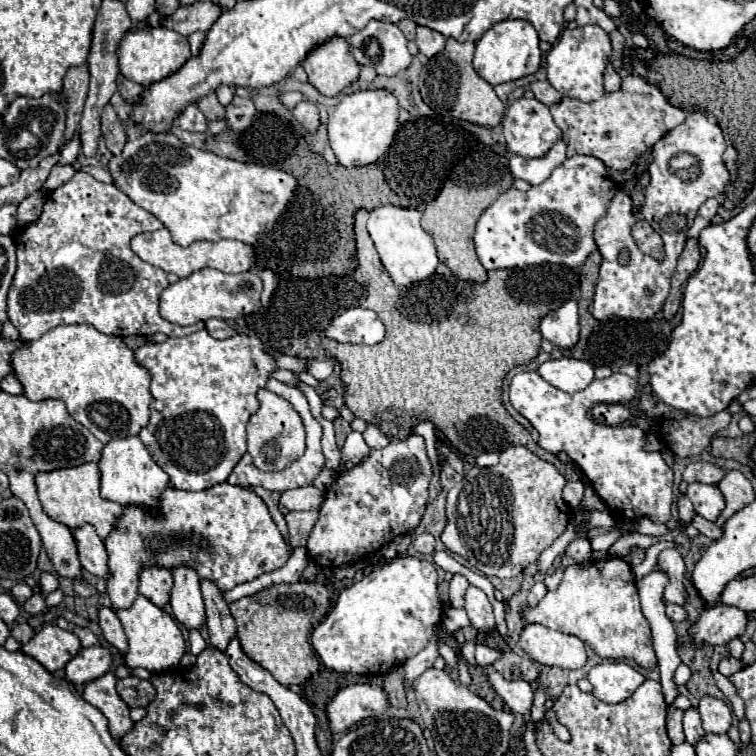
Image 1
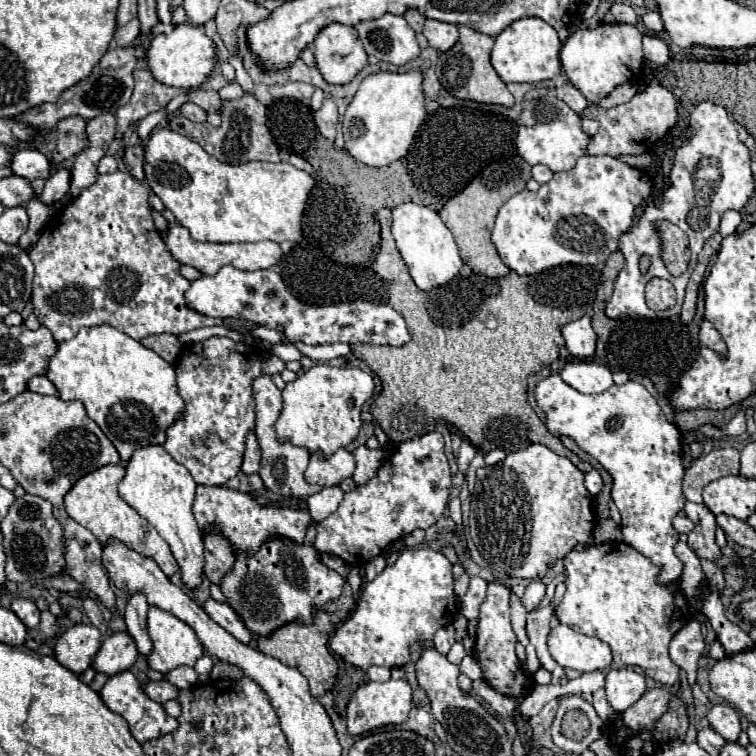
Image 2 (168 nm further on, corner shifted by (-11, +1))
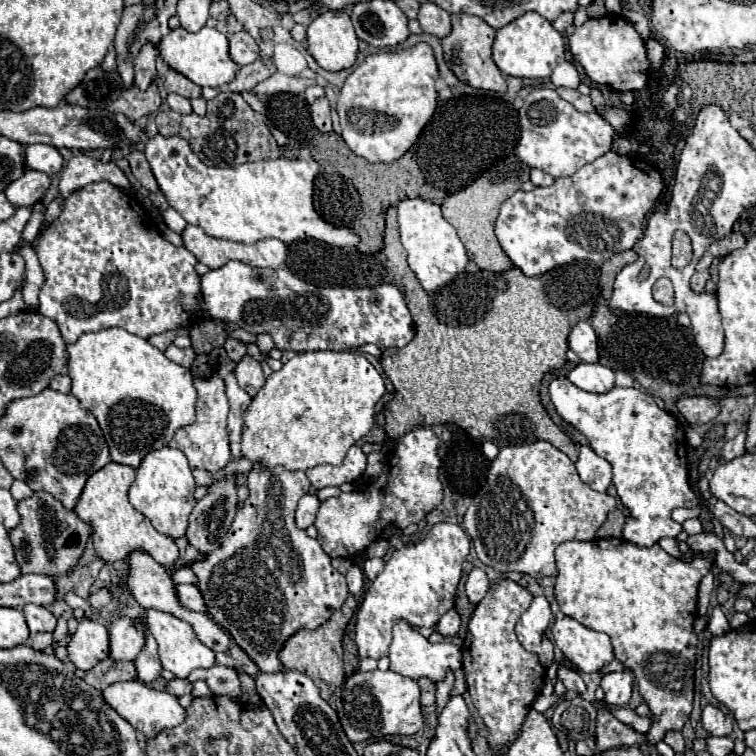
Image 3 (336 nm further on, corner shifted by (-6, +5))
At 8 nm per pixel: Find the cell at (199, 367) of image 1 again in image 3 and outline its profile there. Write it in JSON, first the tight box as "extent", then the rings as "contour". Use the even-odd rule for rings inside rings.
{"extent":[168,374,230,472],"contour":[[[216,374],[212,378],[194,380],[194,386],[198,390],[198,404],[196,404],[196,420],[190,426],[180,428],[172,442],[168,444],[170,448],[178,448],[186,454],[188,462],[192,468],[202,468],[208,472],[218,472],[222,470],[230,456],[230,446],[228,446],[228,432],[226,432],[226,416],[228,416],[228,398],[224,392],[224,380],[218,378]]]}

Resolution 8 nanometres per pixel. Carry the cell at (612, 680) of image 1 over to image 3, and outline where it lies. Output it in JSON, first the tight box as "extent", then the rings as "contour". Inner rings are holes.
{"extent":[600,670,634,706],"contour":[[[628,670],[624,672],[612,672],[612,674],[604,674],[602,682],[600,682],[602,690],[604,690],[604,702],[608,706],[624,706],[630,696],[632,696],[632,688],[634,688],[634,680],[632,674]]]}

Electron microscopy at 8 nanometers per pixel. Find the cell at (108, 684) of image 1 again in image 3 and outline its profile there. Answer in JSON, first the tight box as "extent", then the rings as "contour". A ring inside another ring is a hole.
{"extent":[104,680,186,744],"contour":[[[132,680],[132,682],[118,682],[118,684],[112,684],[108,686],[104,692],[104,700],[126,720],[134,726],[136,734],[138,734],[138,740],[144,744],[146,740],[154,738],[158,732],[166,730],[166,728],[174,728],[178,724],[184,722],[186,718],[186,708],[180,706],[178,698],[168,694],[168,692],[158,692],[158,690],[152,690],[148,688],[146,684],[138,682],[138,680]]]}

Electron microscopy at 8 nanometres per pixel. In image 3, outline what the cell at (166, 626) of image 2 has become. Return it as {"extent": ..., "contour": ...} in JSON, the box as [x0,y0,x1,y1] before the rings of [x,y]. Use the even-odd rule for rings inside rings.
{"extent":[146,610,216,678],"contour":[[[148,610],[146,612],[146,626],[150,630],[150,634],[156,638],[158,642],[158,652],[162,658],[162,666],[166,670],[170,670],[176,678],[186,678],[192,670],[196,668],[210,668],[216,662],[216,654],[200,642],[200,638],[194,634],[192,626],[186,620],[180,620],[168,612],[160,612],[160,610]]]}

